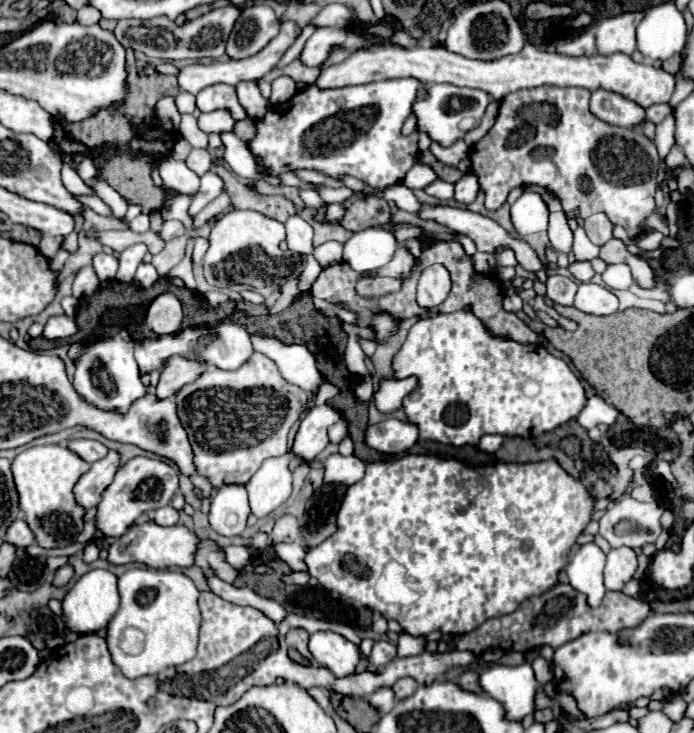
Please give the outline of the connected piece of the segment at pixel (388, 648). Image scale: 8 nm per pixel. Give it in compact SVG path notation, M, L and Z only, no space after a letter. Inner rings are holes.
M376 641L374 643L374 649L370 653L370 661L376 665L376 667L384 667L388 661L392 661L396 657L396 647L388 641Z

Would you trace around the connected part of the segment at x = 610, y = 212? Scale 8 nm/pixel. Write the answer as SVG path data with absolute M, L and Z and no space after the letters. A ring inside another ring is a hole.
M546 85L536 89L520 89L504 97L494 127L470 149L470 171L476 173L480 187L486 193L486 209L494 211L506 203L506 197L516 187L516 183L534 183L554 191L560 197L564 213L574 219L586 219L588 215L602 211L614 225L636 229L654 213L654 193L660 161L654 143L638 129L614 127L600 121L590 113L588 101L588 89Z

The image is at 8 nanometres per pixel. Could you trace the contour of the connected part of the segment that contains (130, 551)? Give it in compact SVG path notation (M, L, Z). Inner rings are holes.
M142 523L132 525L126 535L120 539L114 539L108 547L108 563L112 565L126 565L126 563L144 563L152 569L168 569L168 567L192 567L194 557L198 551L200 539L198 535L184 527L184 525L172 525L172 527L160 527L156 523Z

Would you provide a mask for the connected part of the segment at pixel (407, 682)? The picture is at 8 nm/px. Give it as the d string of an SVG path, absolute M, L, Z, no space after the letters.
M402 677L400 681L396 681L396 683L392 685L392 689L394 689L394 693L396 693L396 699L406 699L406 697L410 697L410 695L416 691L416 687L418 687L418 681L412 681L412 677Z

